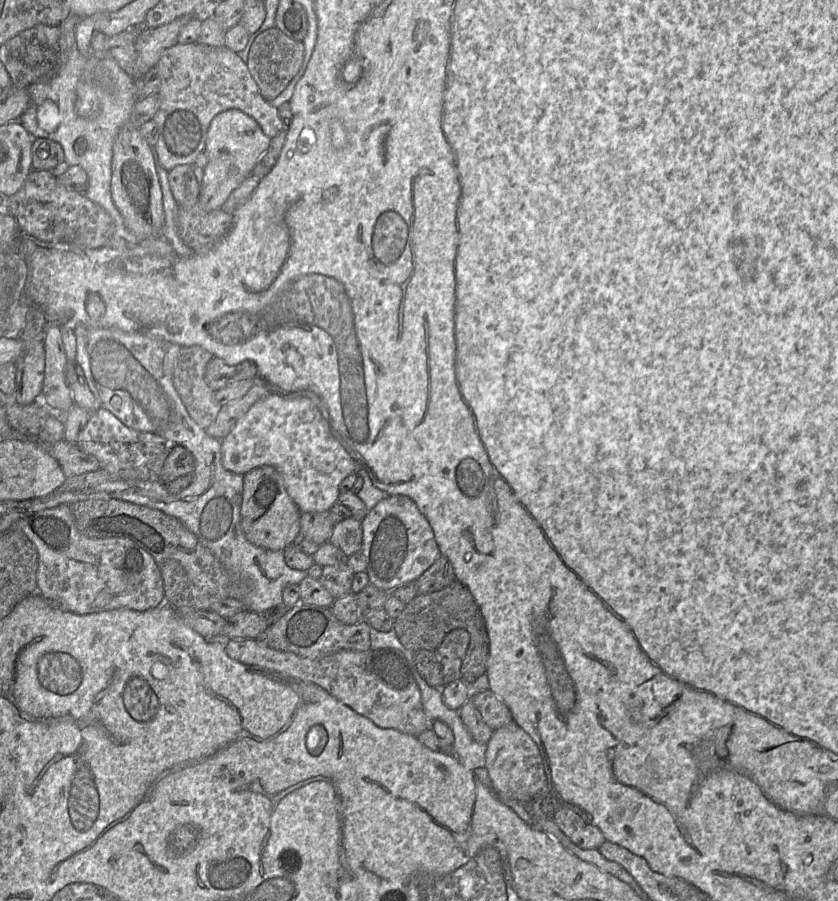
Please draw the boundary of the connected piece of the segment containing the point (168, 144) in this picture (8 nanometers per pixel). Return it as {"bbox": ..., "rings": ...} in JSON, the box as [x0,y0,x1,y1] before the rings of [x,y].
{"bbox":[153,43,283,171],"rings":[[[200,43],[176,44],[167,49],[159,58],[157,65],[161,87],[157,93],[160,107],[153,116],[159,130],[156,150],[160,164],[166,171],[178,165],[193,165],[206,146],[207,132],[212,119],[219,113],[238,109],[251,116],[270,138],[283,131],[278,109],[266,101],[251,73],[236,52],[226,47],[205,46]]]}

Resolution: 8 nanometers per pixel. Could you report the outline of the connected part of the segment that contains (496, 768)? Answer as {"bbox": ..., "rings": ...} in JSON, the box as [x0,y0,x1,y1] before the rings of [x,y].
{"bbox":[485,722,548,803],"rings":[[[515,722],[494,730],[486,744],[485,768],[498,796],[519,803],[530,802],[535,796],[548,795],[548,782],[541,753],[531,737]]]}

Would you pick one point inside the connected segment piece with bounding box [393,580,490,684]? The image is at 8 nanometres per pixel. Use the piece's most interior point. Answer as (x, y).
(425, 621)

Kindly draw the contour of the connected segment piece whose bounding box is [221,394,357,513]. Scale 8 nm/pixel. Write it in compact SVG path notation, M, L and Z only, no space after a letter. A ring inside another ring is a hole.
M270 394L257 401L221 440L221 449L222 464L233 473L244 475L261 466L277 469L283 478L287 493L301 513L329 511L339 499L341 482L351 473L355 473L357 464L334 436L317 406L306 397L286 399L277 394Z

